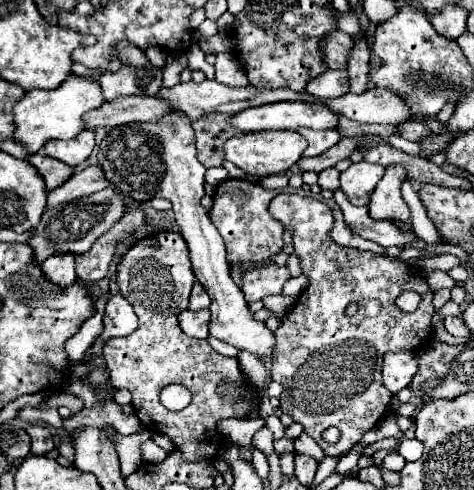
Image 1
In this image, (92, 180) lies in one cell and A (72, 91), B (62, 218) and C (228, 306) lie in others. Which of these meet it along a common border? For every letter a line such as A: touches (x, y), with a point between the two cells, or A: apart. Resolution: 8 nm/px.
A: apart
B: touches (79, 197)
C: touches (105, 174)

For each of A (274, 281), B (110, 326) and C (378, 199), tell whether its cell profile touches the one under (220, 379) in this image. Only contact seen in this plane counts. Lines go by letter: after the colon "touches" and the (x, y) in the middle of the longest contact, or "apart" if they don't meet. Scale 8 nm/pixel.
A: apart
B: touches (128, 333)
C: apart

